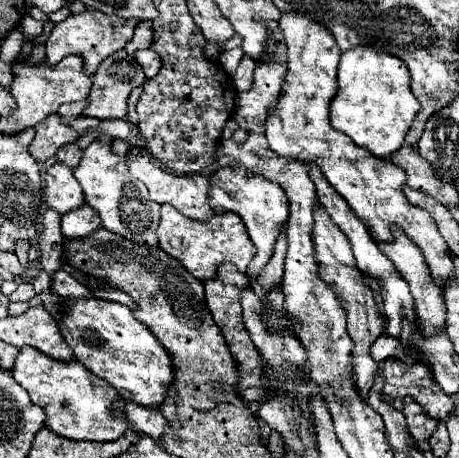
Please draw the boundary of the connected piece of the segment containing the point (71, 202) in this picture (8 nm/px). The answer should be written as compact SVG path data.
M55 163L45 177L45 201L49 209L65 215L85 205L83 191L71 169L63 163Z

